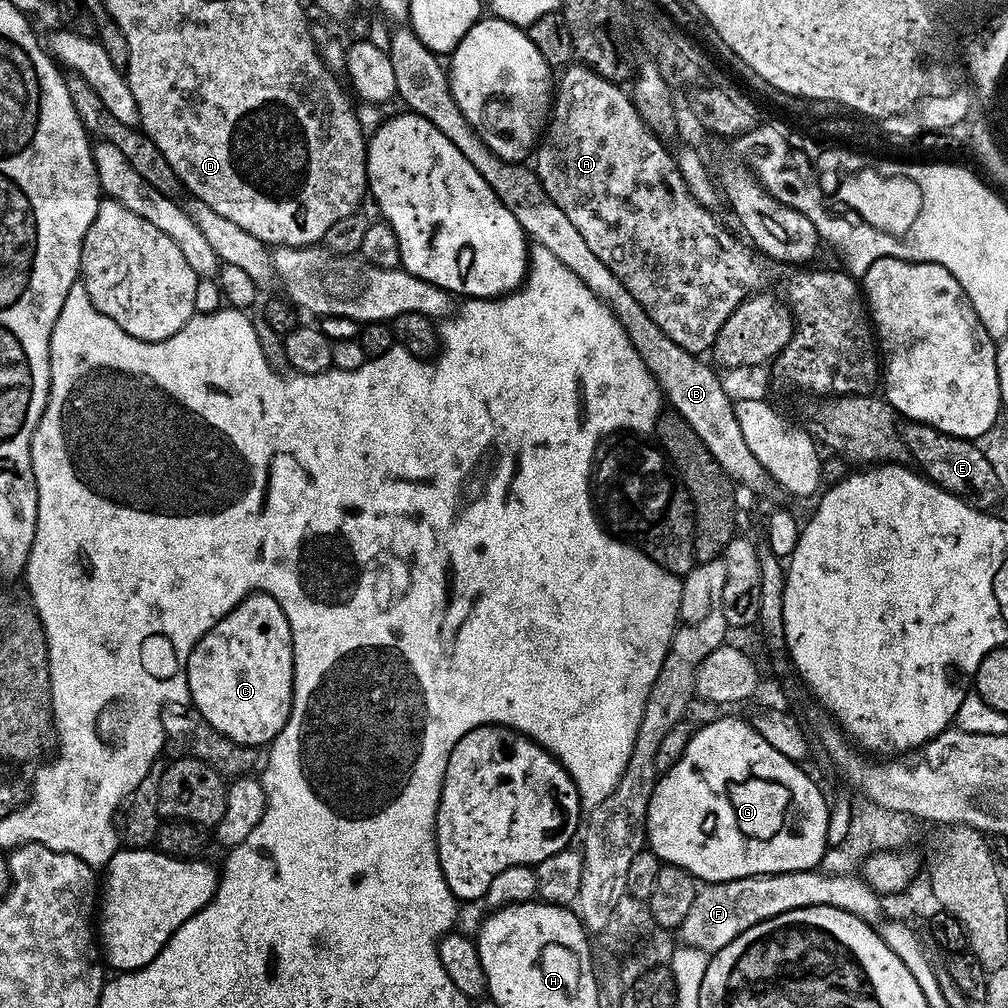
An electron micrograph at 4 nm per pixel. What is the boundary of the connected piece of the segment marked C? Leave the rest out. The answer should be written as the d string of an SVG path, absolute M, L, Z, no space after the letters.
M253 592L251 596L247 596L244 600L233 603L231 610L196 643L188 659L187 670L188 694L191 707L195 711L200 712L202 718L206 718L206 722L210 722L210 726L214 726L214 730L226 734L226 738L234 738L234 742L239 744L250 744L253 746L271 745L273 738L282 730L282 726L286 726L286 722L290 718L290 710L292 709L292 683L294 682L292 631L290 630L290 622L286 622L286 614L282 614L282 606L278 606L278 602L274 598L267 596L265 592Z

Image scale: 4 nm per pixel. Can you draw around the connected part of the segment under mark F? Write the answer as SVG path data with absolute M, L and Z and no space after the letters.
M809 870L748 876L746 879L701 887L689 913L680 924L678 935L683 945L711 954L728 945L751 926L766 922L778 914L786 914L786 910L798 910L806 906L834 906L872 922L876 915L881 915L881 903L878 893L856 874L830 876L819 870Z

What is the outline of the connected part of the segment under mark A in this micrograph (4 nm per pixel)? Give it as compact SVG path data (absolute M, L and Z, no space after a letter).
M579 62L565 67L560 73L554 84L554 99L550 115L546 121L542 139L534 152L536 177L539 178L546 194L554 202L554 206L558 206L558 210L562 210L562 214L566 214L566 218L570 218L570 222L574 222L578 234L582 234L586 246L590 246L591 252L602 261L602 266L609 268L618 278L618 282L622 282L622 286L626 286L626 290L630 290L630 294L634 294L638 306L642 306L642 310L646 310L646 314L650 314L650 318L654 318L654 322L658 322L660 329L671 340L685 345L690 352L699 353L701 351L699 344L700 316L716 316L715 318L729 316L732 310L740 305L740 301L745 299L746 294L755 293L763 285L760 283L764 280L764 268L759 264L761 261L751 247L745 246L743 243L740 245L730 233L723 232L719 222L712 217L713 213L701 206L690 194L686 182L676 168L673 153L671 151L668 153L664 149L664 140L645 124L632 104L631 95L625 89L623 92L620 89L623 87L619 83L602 78L594 70L584 67Z

